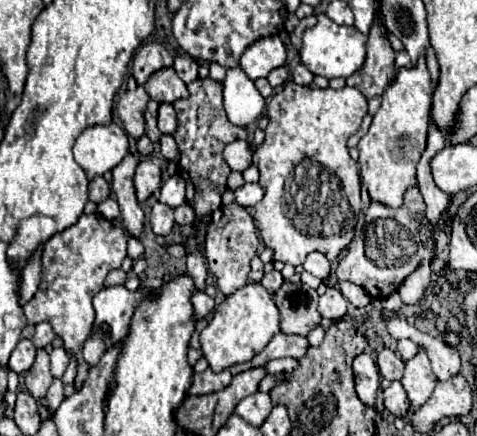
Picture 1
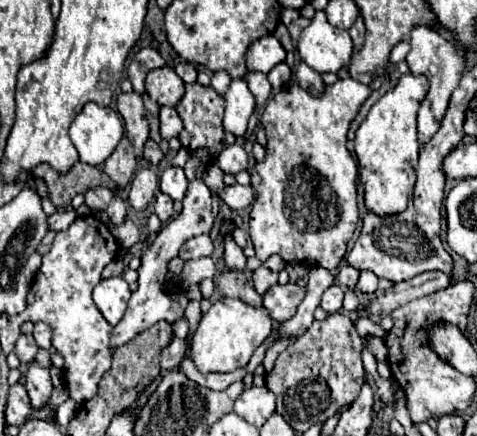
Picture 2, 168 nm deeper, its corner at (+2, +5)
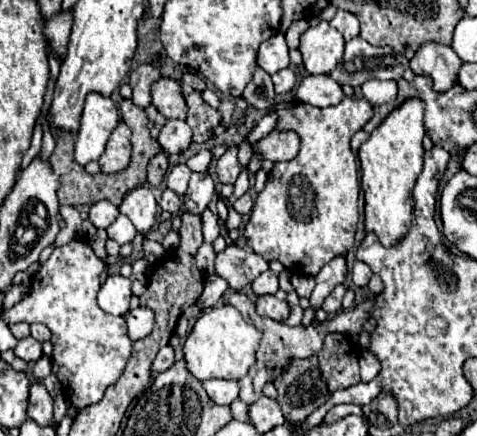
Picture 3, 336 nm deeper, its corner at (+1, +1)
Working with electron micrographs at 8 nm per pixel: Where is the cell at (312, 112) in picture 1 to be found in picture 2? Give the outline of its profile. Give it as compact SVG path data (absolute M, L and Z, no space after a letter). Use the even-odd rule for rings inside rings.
M342 79L342 81L336 81L334 85L326 85L322 97L310 95L310 93L304 91L298 83L290 83L290 85L286 85L280 93L276 93L272 99L266 101L266 109L264 109L264 113L262 113L262 117L260 117L260 123L262 123L262 127L266 129L266 139L268 139L268 143L266 143L266 159L264 159L262 163L256 163L256 165L252 167L252 173L250 173L250 175L252 175L252 187L254 187L254 191L256 191L256 201L252 203L252 211L250 211L250 239L252 239L252 243L254 243L256 257L258 257L260 261L266 261L270 255L276 253L276 255L280 255L286 263L290 263L290 261L300 261L300 263L306 263L308 267L320 265L320 267L324 267L324 269L334 269L334 267L340 263L340 259L344 257L346 245L348 245L348 241L352 239L352 233L354 233L356 223L358 223L358 207L356 207L356 177L358 177L358 167L356 167L352 155L350 155L348 149L346 149L346 133L348 133L348 127L350 127L352 119L356 117L360 105L368 99L370 93L372 93L372 89L370 89L368 85L362 85L362 83L354 81L354 79Z

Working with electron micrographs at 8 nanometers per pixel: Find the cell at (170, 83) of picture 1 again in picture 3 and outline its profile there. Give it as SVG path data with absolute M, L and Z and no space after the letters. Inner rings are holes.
M159 79L151 87L153 105L157 111L167 119L185 119L187 117L187 103L183 99L181 87L173 79Z

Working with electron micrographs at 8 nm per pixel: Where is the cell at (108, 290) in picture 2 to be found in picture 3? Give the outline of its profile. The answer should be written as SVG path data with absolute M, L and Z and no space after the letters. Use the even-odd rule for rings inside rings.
M113 273L107 277L107 281L101 285L99 291L99 307L111 315L125 315L129 311L131 301L131 279Z

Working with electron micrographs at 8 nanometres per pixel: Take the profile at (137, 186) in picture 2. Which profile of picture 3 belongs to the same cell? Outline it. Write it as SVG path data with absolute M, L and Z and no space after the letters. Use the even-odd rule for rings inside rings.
M141 185L141 187L129 191L125 195L123 203L119 205L119 211L131 219L137 233L151 231L153 225L157 223L157 219L155 219L157 203L155 203L155 197L151 193L151 187Z

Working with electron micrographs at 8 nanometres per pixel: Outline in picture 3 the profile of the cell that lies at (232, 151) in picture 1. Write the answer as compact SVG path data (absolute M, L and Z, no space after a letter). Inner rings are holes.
M229 147L229 151L219 157L217 161L217 177L221 183L235 183L237 175L241 173L241 165L237 161L238 147Z

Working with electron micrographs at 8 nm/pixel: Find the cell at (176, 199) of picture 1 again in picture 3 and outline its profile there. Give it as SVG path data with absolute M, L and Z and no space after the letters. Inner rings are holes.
M179 163L179 165L175 165L175 167L169 171L165 183L167 183L167 187L173 189L177 195L185 195L187 183L189 183L189 175L191 175L191 169L189 169L185 163Z

